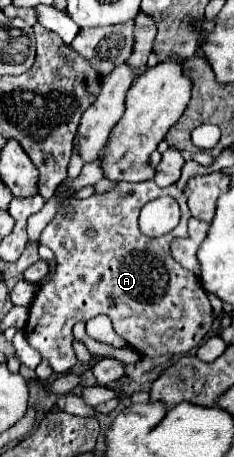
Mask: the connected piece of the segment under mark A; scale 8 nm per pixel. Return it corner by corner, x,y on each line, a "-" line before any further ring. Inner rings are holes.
152,180
140,184
120,182
110,192
92,194
86,200
70,198
70,204
76,208
72,214
74,218
62,218
58,212
40,234
40,244
56,254
58,266
32,302
30,318
22,330
28,344
42,354
56,374
68,372
76,362
72,326
80,320
86,322
106,314
110,316
116,334
140,356
156,358
164,354
186,354
196,348
214,322
214,310
198,276
182,268
170,254
170,242
176,236
186,234
190,218
182,190
176,190
174,186
160,188
-
166,194
174,196
180,204
180,224
166,236
146,238
138,228
140,210
150,200
-
88,228
94,228
98,236
86,238
84,232

